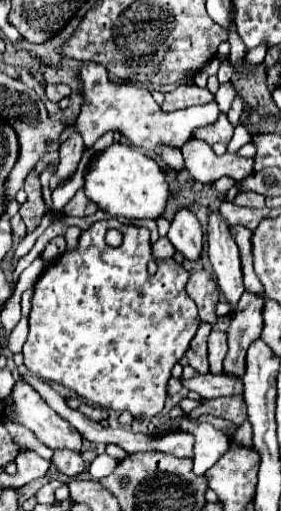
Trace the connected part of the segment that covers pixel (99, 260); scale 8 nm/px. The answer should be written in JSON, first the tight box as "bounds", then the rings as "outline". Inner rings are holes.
{"bounds":[22,218,200,418],"outline":[[[116,218],[94,222],[80,234],[76,248],[52,260],[34,284],[30,332],[22,350],[26,368],[42,380],[74,390],[88,404],[130,412],[134,418],[156,416],[168,396],[170,372],[186,354],[200,324],[198,310],[186,294],[188,278],[190,272],[174,258],[160,260],[152,256],[148,228],[122,224]],[[108,228],[118,228],[124,234],[118,248],[104,242]],[[152,262],[156,264],[156,272],[148,272]]]}

